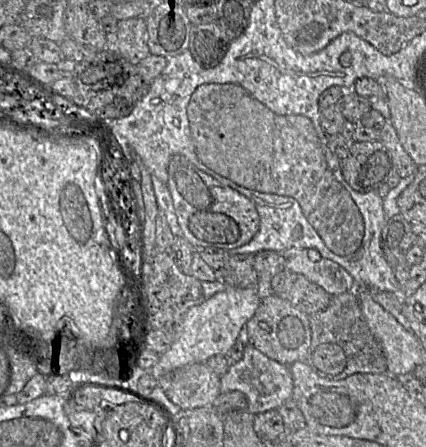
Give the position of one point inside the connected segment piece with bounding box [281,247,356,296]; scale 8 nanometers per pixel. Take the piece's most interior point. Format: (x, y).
(334, 279)

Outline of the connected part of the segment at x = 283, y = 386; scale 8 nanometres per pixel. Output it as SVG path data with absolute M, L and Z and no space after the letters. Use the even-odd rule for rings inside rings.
M246 344L242 359L231 363L227 372L220 377L220 393L242 392L247 399L246 410L253 415L277 410L286 400L292 398L293 379L289 367L268 358L253 345Z

